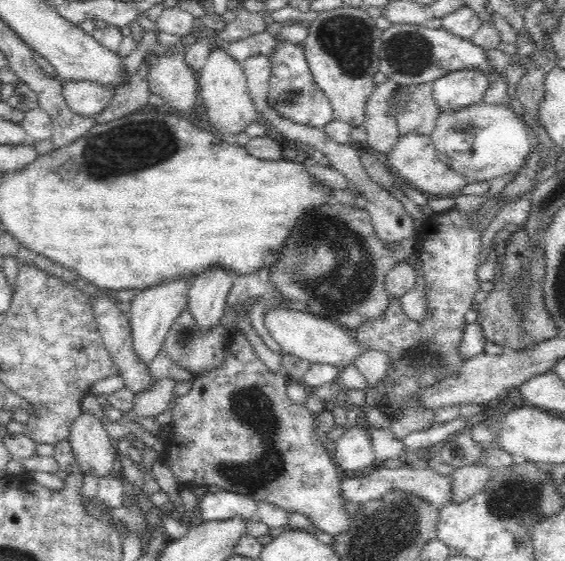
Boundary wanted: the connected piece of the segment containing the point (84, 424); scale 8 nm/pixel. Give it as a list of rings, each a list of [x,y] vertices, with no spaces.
[[[81,413],[67,437],[73,458],[81,466],[81,475],[95,475],[99,479],[110,476],[118,454],[101,420],[91,413]]]

